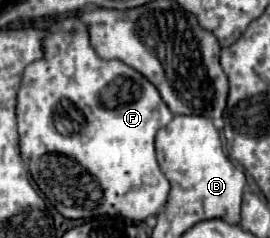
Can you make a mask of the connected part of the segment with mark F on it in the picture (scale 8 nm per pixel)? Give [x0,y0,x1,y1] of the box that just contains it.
[16,16,172,222]

